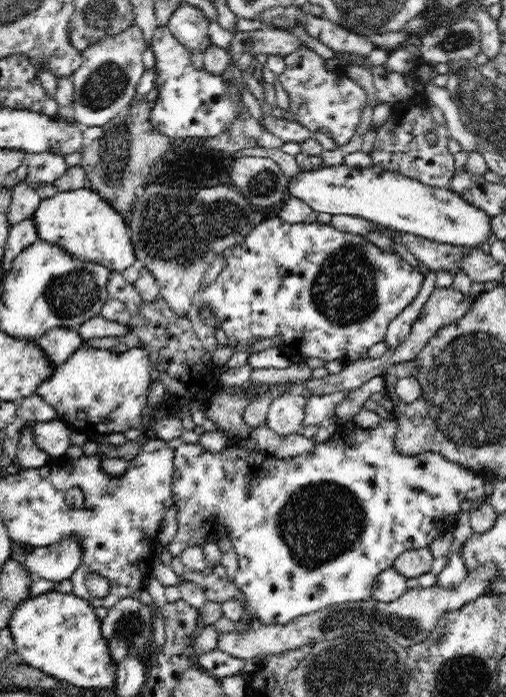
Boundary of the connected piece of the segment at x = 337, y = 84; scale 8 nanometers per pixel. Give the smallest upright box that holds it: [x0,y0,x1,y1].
[278,48,366,146]

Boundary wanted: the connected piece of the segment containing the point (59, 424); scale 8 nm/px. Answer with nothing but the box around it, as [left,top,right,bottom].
[34,420,73,459]

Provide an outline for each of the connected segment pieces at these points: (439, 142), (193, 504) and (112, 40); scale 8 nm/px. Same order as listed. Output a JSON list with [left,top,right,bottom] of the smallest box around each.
[[369,95,456,188],[163,417,484,625],[71,25,149,127]]

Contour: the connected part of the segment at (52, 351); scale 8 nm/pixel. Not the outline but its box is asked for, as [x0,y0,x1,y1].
[37,328,83,366]

